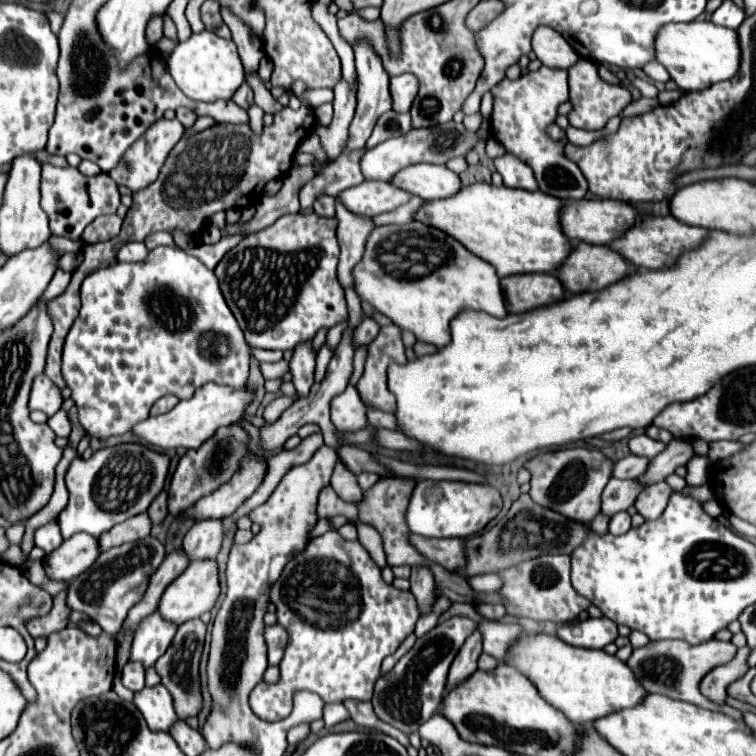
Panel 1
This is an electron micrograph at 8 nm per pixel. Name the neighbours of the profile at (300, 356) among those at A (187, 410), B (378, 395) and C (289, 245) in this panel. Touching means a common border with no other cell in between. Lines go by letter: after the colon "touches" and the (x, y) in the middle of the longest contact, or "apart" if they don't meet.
A: apart
B: apart
C: touches (301, 342)

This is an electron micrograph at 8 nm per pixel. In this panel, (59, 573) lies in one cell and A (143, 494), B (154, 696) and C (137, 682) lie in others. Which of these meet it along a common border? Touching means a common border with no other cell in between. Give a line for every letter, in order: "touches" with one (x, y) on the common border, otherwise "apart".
A: touches (81, 532)
B: apart
C: apart

